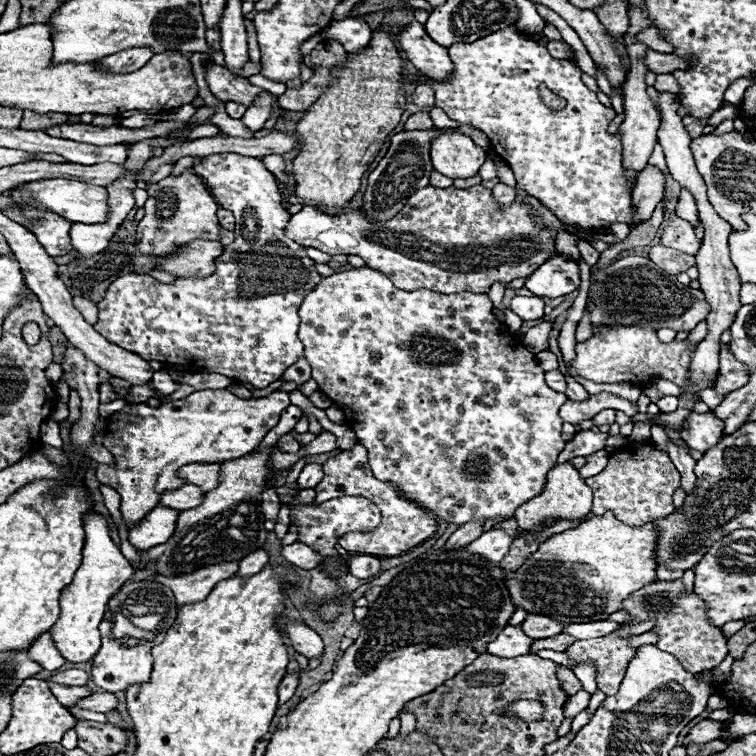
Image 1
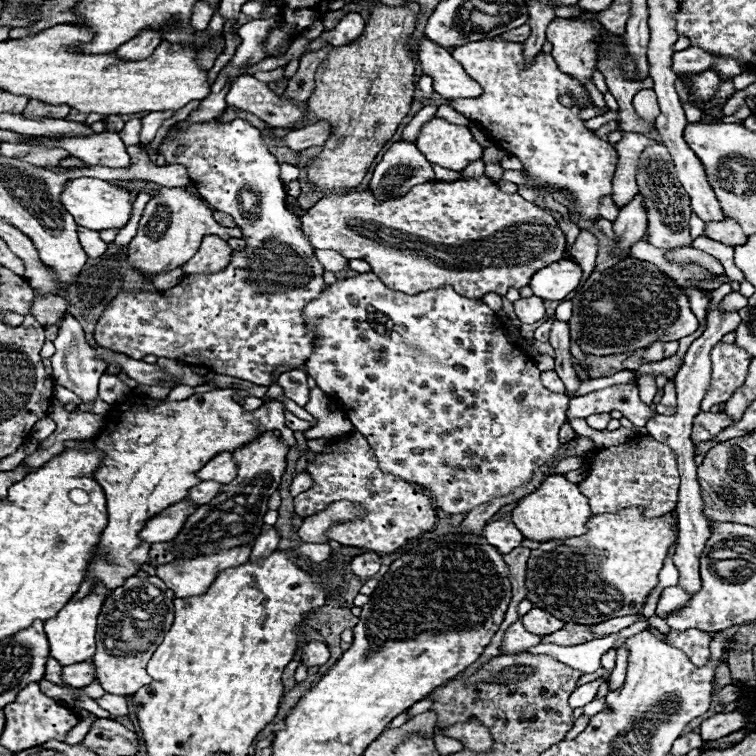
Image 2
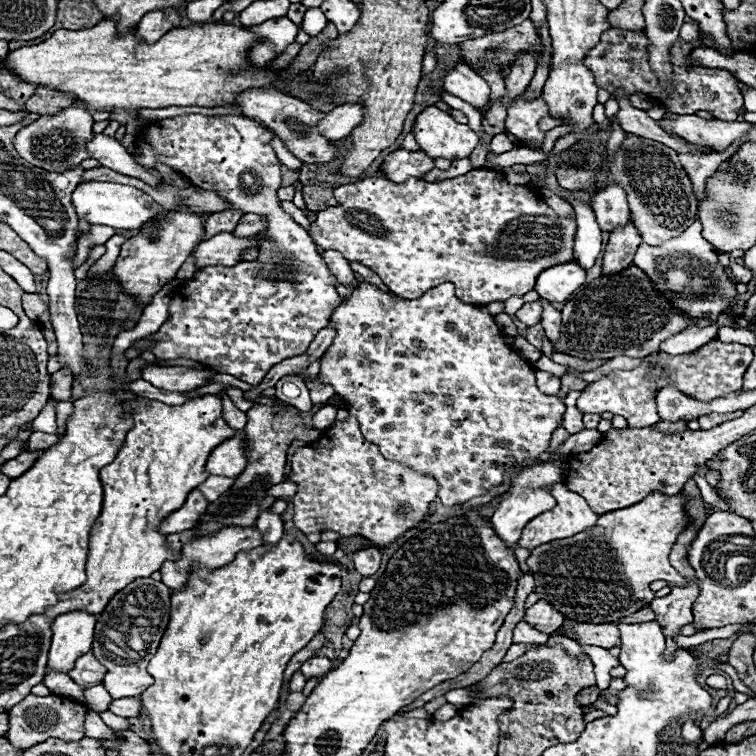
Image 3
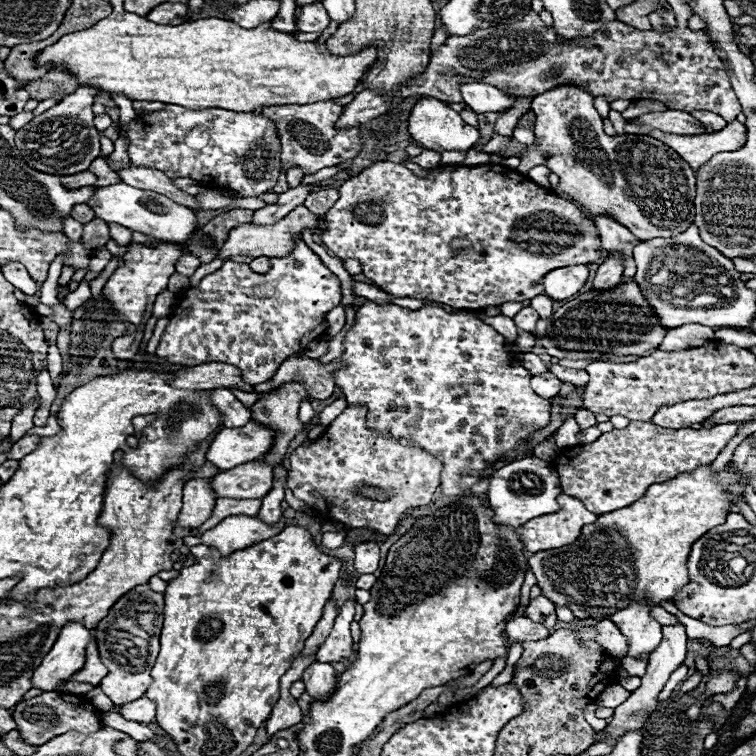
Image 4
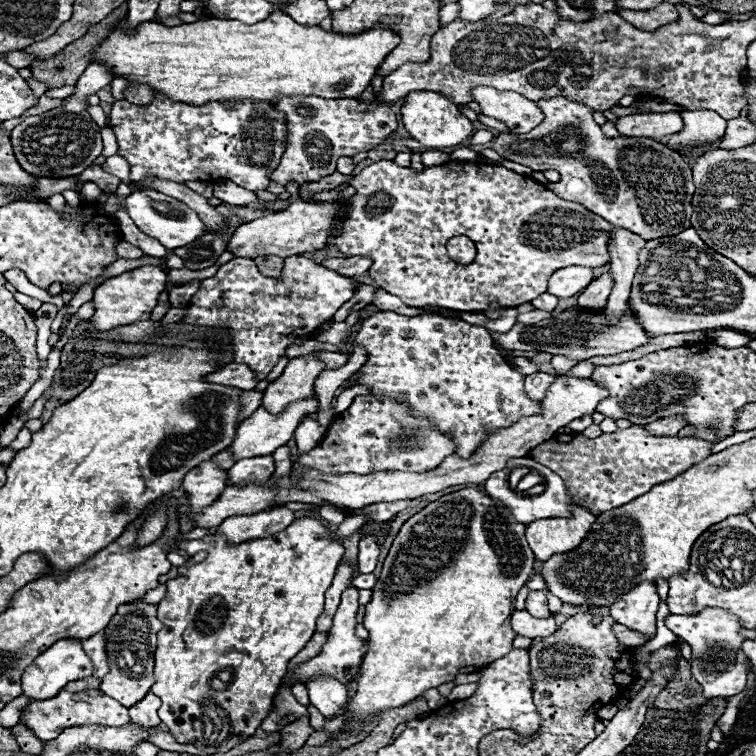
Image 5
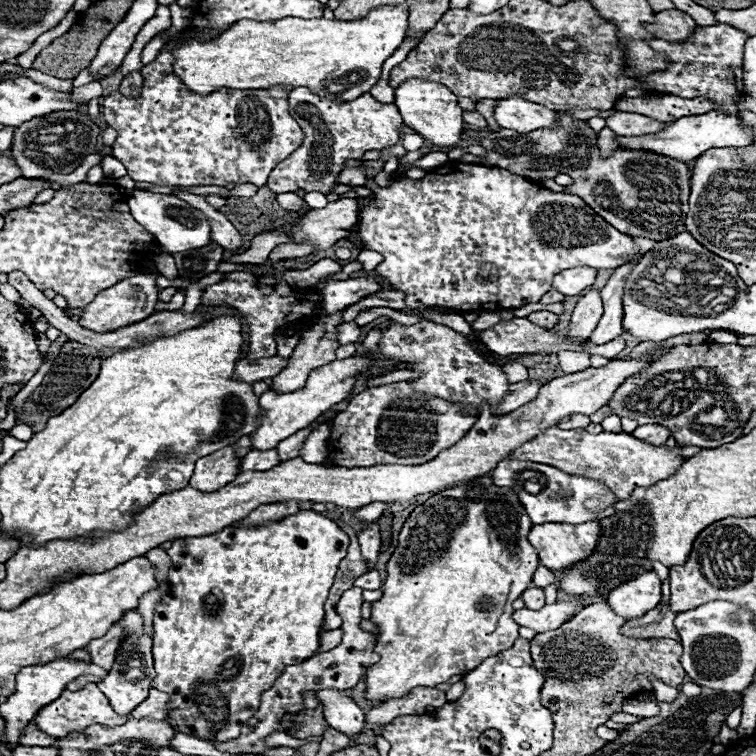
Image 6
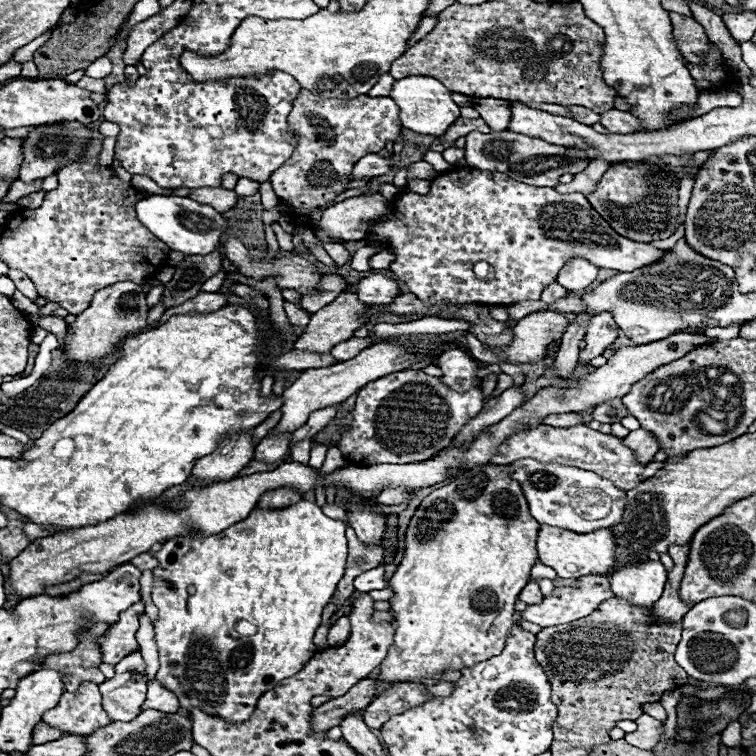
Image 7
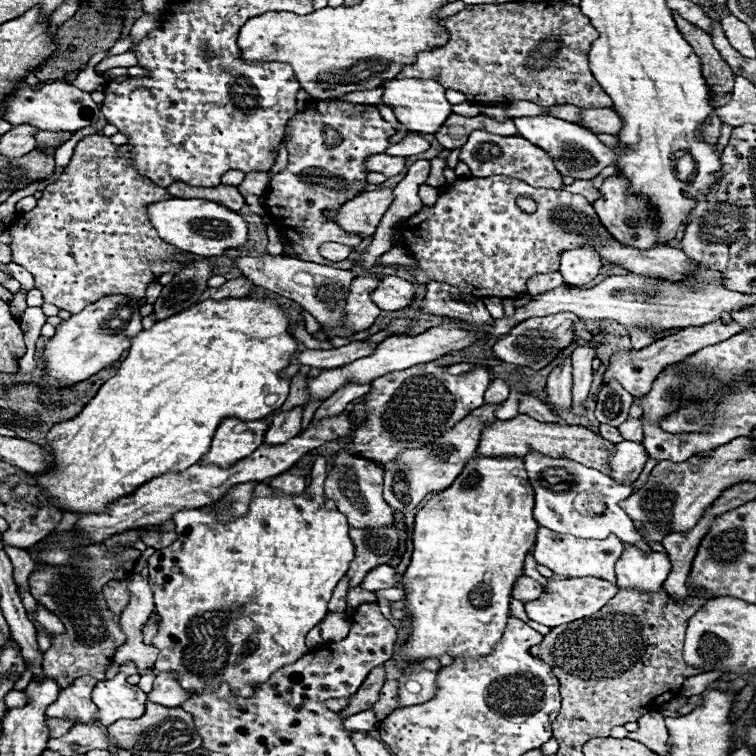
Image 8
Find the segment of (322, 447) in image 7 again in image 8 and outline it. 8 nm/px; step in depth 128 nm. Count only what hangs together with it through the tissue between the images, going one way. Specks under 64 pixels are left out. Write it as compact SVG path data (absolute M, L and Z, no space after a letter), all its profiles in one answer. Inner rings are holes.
M316 456L312 484L300 498L284 498L284 494L276 494L268 484L260 484L252 494L250 512L240 520L220 524L210 506L174 514L176 542L148 558L150 586L160 616L158 634L152 640L152 646L160 650L154 662L158 674L174 672L180 686L190 694L202 694L206 688L216 690L220 682L228 682L234 696L250 698L256 686L268 682L276 670L310 652L304 638L324 620L328 600L354 558L354 544L348 536L350 528L344 514L324 508L324 478L326 460ZM240 616L252 618L258 626L252 636L234 630L234 620Z

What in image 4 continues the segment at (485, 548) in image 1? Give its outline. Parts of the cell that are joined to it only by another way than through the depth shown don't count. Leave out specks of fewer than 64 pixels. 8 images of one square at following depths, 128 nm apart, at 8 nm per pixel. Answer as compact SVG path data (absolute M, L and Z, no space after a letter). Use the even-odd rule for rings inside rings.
M522 458L522 460L516 460L516 462L510 462L506 464L504 468L500 468L492 480L490 480L490 490L488 490L488 498L490 498L490 508L494 510L494 524L498 526L506 526L506 528L512 528L512 530L518 530L522 524L526 524L528 520L536 518L536 516L544 516L544 514L552 514L558 510L558 494L560 494L560 480L558 480L558 472L556 472L556 466L550 464L550 462L544 462L544 460L538 460L538 458ZM516 474L536 474L540 480L542 480L542 492L540 494L520 494L520 492L514 492L512 490L512 480Z

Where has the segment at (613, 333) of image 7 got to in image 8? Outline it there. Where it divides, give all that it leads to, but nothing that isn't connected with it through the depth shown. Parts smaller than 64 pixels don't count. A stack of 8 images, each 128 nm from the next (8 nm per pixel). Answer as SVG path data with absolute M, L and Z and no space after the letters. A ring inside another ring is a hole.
M582 346L572 352L572 376L574 376L574 388L572 388L572 410L576 414L584 412L584 400L590 390L592 382L592 360L596 358L594 346Z

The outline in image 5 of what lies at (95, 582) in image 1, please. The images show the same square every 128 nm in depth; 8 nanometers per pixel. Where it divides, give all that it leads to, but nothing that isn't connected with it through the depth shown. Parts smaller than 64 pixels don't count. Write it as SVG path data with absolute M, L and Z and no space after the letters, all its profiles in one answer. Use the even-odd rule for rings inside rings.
M64 638L64 640L58 640L54 646L50 646L44 654L40 654L30 668L26 668L22 678L24 696L28 696L30 700L54 698L68 682L74 682L86 676L92 676L92 660L82 650L82 642L76 638Z

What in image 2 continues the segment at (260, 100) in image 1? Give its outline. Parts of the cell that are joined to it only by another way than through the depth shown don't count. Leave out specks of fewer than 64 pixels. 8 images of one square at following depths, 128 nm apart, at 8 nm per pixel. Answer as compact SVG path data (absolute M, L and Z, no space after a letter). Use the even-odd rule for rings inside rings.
M242 118L228 124L204 122L200 126L188 126L188 130L176 140L160 144L158 152L164 154L170 164L186 166L188 176L198 182L200 196L214 210L234 216L238 228L242 230L242 240L246 240L246 248L232 252L232 260L224 270L214 274L184 276L174 288L156 292L122 290L100 314L94 338L102 346L136 360L154 354L158 358L178 360L188 366L206 366L216 374L242 378L258 386L270 386L272 374L278 366L300 366L308 360L308 354L312 352L312 334L308 334L308 328L304 326L302 308L326 286L322 278L324 266L314 258L314 248L308 246L308 240L300 230L300 218L286 208L286 190L280 182L278 162L274 154L268 152L260 130ZM180 144L184 144L186 150L184 154L174 156Z

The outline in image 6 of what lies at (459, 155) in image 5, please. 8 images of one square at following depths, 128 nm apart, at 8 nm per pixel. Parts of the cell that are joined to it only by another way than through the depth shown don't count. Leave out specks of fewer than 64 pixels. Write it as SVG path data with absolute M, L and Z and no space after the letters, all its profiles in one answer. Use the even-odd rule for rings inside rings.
M560 112L556 124L556 128L532 130L528 134L506 136L502 134L502 130L492 132L480 140L480 144L488 150L486 156L464 154L460 162L508 168L518 176L532 174L536 182L540 178L554 178L554 174L560 172L568 174L572 178L572 184L566 188L566 194L580 196L608 224L628 236L664 240L674 238L676 234L686 230L684 218L688 212L690 176L684 162L648 150L628 148L616 148L612 156L604 158L600 156L598 136L586 120L578 120L568 112Z

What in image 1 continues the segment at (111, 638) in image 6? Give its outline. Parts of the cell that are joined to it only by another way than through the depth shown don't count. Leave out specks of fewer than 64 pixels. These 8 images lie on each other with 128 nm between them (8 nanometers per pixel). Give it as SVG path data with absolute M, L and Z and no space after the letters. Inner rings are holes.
M66 670L66 672L58 672L50 678L46 678L46 682L54 682L54 684L62 684L62 686L86 686L88 682L88 674L84 670Z

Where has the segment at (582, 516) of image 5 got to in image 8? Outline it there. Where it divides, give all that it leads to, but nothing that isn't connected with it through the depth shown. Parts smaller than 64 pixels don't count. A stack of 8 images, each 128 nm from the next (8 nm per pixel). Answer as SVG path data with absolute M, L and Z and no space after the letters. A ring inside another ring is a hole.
M540 526L536 548L534 548L534 558L538 564L542 564L542 566L550 568L554 574L562 574L566 578L596 576L596 578L602 578L602 580L608 580L614 584L616 582L614 564L622 556L622 552L624 552L624 544L614 534L610 534L606 540L584 540L584 538L576 538L570 534L552 532L552 530Z

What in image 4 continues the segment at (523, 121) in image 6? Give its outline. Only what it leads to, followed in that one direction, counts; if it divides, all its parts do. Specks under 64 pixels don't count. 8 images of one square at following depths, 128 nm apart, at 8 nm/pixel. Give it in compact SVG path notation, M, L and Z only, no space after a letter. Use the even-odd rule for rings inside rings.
M462 82L460 84L460 94L464 98L464 102L476 112L476 114L484 114L484 112L506 112L514 106L514 98L506 96L502 90L498 90L496 86L490 86L486 82ZM516 128L516 142L524 144L524 146L534 146L536 136L534 136L532 128Z

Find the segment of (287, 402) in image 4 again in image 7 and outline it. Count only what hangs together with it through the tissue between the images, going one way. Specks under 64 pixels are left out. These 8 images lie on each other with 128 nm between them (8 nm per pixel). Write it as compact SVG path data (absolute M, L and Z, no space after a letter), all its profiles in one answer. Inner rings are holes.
M348 290L342 292L334 302L312 314L294 348L314 354L330 354L336 344L350 340L354 330L368 322L368 318L360 318L360 310L366 308L368 306L362 304L356 294L348 294Z

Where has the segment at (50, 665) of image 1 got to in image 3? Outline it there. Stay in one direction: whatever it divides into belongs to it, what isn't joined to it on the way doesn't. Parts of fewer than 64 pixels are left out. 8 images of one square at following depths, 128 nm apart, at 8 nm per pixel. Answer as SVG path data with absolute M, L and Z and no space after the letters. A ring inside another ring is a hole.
M48 672L46 678L44 678L44 684L56 696L68 696L68 698L74 698L76 702L80 702L80 704L86 704L84 688L78 686L76 682L72 682L72 678L68 678L68 674L64 674L64 672ZM100 712L100 718L104 720L104 724L106 726L110 726L110 728L114 728L114 730L128 730L128 720L126 718L120 718L120 716L116 716L116 714L112 714L112 712Z

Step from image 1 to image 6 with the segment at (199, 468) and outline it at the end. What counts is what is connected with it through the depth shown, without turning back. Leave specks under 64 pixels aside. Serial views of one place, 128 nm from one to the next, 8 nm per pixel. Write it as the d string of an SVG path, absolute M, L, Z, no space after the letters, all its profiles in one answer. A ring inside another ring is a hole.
M352 356L344 360L334 360L330 364L324 364L316 370L312 370L304 390L292 392L292 394L276 394L274 390L268 390L266 394L260 396L260 410L262 414L258 416L258 426L250 434L252 446L250 450L272 450L278 446L278 442L286 440L294 432L310 426L322 412L332 408L334 404L342 402L354 384L354 376L360 374L370 366L370 356Z

